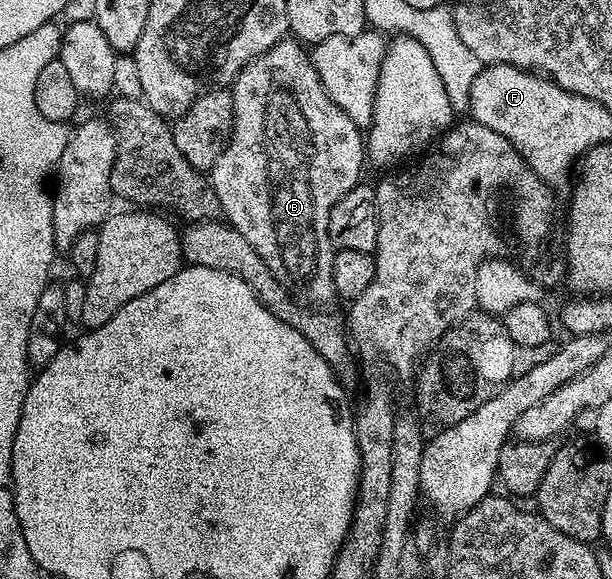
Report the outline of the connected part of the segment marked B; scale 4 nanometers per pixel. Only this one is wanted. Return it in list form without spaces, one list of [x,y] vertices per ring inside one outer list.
[[[297,40],[277,42],[267,52],[260,54],[254,62],[248,62],[239,72],[237,79],[231,83],[231,93],[233,96],[233,125],[228,131],[225,147],[221,149],[221,154],[215,160],[211,171],[211,185],[219,196],[224,221],[234,226],[239,232],[239,236],[243,236],[243,240],[247,240],[247,244],[251,244],[251,248],[255,248],[255,252],[259,252],[263,264],[267,264],[269,271],[284,286],[289,287],[290,291],[297,293],[298,290],[306,298],[302,298],[306,303],[329,304],[325,302],[334,301],[337,292],[333,283],[335,247],[333,241],[329,239],[329,217],[331,216],[331,208],[335,208],[335,204],[339,200],[343,200],[343,196],[347,196],[347,192],[351,192],[362,181],[361,162],[363,164],[366,161],[366,147],[363,145],[362,131],[351,120],[351,116],[347,116],[347,112],[343,112],[343,108],[336,106],[331,100],[331,96],[327,96],[327,92],[313,67],[312,57],[307,53],[306,47]]]

